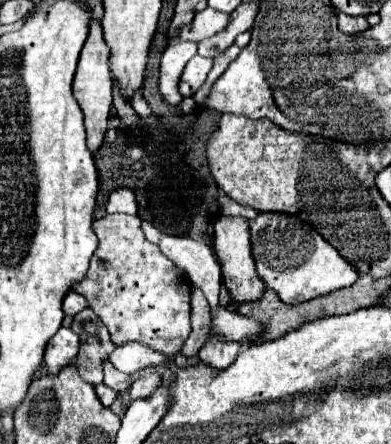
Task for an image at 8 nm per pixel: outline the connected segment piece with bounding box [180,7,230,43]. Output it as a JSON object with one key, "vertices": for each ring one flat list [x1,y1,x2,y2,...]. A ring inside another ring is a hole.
{"vertices":[[206,7,204,11,200,11,200,15,194,17,194,21,190,25,180,29,180,39,194,41,194,43,208,39,208,37,220,33,228,25,228,19,230,19,230,13]]}

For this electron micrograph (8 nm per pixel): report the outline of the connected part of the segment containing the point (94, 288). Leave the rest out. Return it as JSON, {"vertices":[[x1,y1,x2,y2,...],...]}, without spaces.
{"vertices":[[106,215,92,223,98,235,98,249,90,259,90,269,86,277,72,285,72,291,86,297,88,307,100,317,100,321,108,327,110,337,116,345,124,345,128,341,136,341,154,351,176,355,190,335,190,283,184,271,180,271,170,259,158,251,158,247,146,241,140,229,140,217,132,215]]}

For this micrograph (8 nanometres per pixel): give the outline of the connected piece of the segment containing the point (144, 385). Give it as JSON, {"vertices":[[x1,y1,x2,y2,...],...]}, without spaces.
{"vertices":[[156,373,142,375,132,383,130,397,132,399,148,399,150,395,154,395,154,391,156,391,156,387,160,387,160,383,162,383,162,377]]}

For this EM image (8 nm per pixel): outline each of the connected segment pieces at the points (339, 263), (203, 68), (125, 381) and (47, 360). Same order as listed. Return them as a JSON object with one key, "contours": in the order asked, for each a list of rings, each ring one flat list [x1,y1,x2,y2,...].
{"contours":[[[260,213,250,221,258,275,284,303,304,303,352,285,360,273,312,225,286,213]],[[194,55,184,68,184,71,180,77,179,91,182,95,190,97,192,93,196,93,202,83,206,81,206,75,210,73,212,69,212,59,208,57,202,57,202,55]],[[104,361,104,367,102,367,102,373,104,373,104,383,108,387,112,387,116,393,120,391,126,391,130,387,130,377,122,371,118,371,110,361]],[[61,326,46,345,43,362,48,367,48,373,58,373,62,367,72,363,78,355,78,345,78,335,72,333,72,329]]]}

